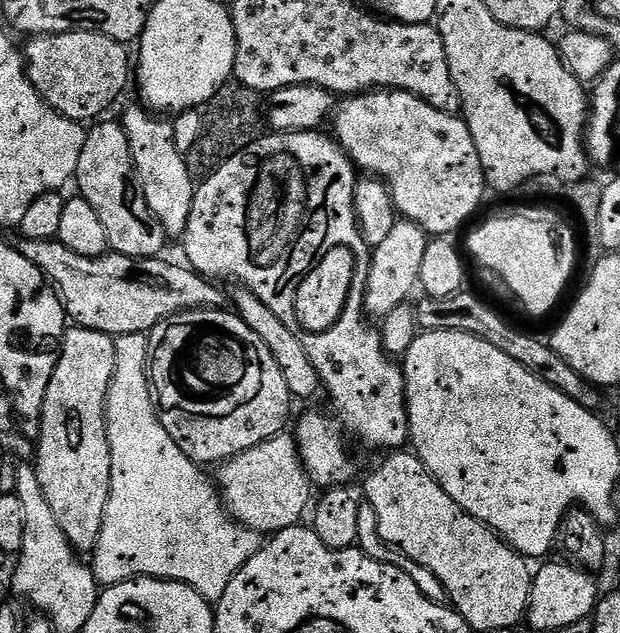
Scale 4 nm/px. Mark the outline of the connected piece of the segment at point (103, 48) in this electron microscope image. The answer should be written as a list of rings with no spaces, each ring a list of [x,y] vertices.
[[[72,31],[38,35],[24,44],[25,71],[35,89],[59,114],[69,119],[97,121],[131,83],[131,51],[126,44],[99,33]]]

